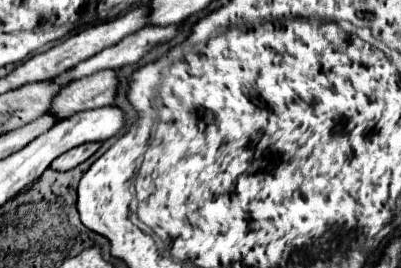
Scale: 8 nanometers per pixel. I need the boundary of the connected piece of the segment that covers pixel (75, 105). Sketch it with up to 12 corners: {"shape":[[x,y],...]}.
{"shape":[[98,71],[54,97],[60,119],[114,103],[118,73]]}

